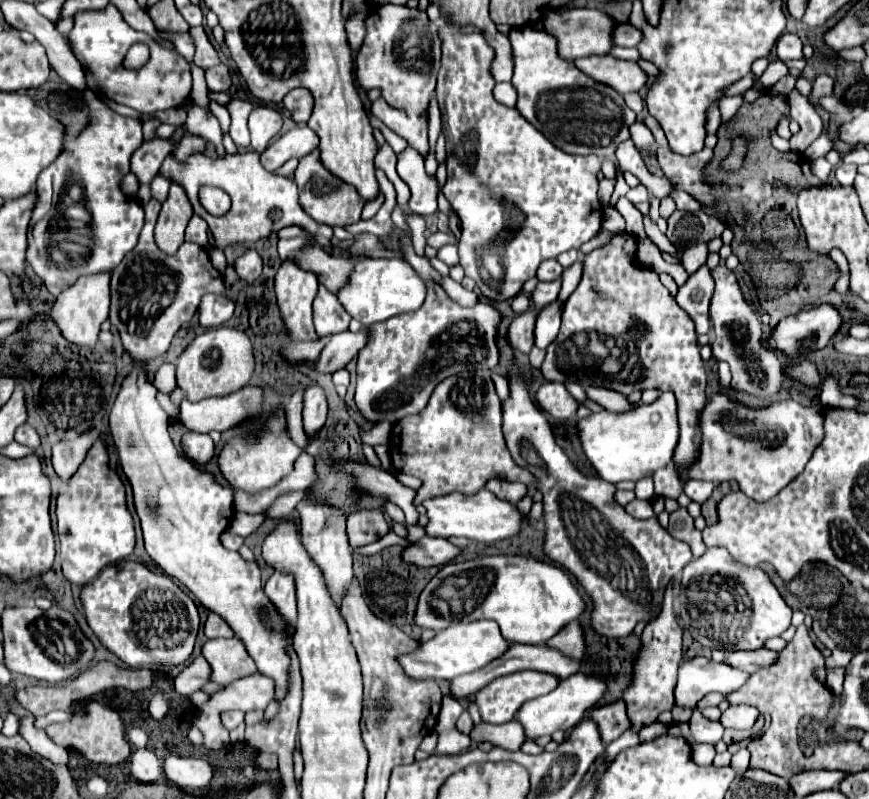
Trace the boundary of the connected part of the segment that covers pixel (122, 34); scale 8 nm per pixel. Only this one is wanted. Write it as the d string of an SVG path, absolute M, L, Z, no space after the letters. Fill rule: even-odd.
M113 4L97 12L77 12L75 26L69 32L69 40L73 44L73 54L77 56L77 60L89 68L85 76L87 86L91 90L99 88L109 100L117 104L131 106L143 114L153 114L157 110L183 106L189 98L191 72L185 58L175 50L167 50L155 44L155 40L149 34L135 32L121 18L119 10ZM137 42L145 42L149 46L151 56L149 62L139 70L129 70L123 66L123 60L127 56L127 50Z

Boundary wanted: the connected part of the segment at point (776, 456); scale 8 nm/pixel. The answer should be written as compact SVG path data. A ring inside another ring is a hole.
M721 390L707 396L699 428L701 454L687 468L685 480L675 462L669 462L669 468L653 474L655 496L677 498L689 480L711 480L715 484L737 480L743 494L755 502L767 502L803 472L813 450L823 440L821 406L805 408L793 400L777 400L765 408L751 408Z

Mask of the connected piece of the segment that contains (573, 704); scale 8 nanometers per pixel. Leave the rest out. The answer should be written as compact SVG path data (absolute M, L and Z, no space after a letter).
M573 674L565 680L561 680L561 684L557 684L557 688L553 692L525 702L521 712L517 712L517 722L525 728L525 736L529 740L535 740L543 734L553 734L555 730L569 732L583 720L585 712L601 700L603 692L605 692L603 680L599 680L595 676L587 676L587 674Z

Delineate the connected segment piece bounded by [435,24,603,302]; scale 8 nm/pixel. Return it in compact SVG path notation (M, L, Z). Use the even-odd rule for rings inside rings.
M441 24L441 26L439 26L439 36L441 36L441 40L443 40L443 60L441 60L441 70L439 70L439 78L437 78L437 90L435 90L435 94L437 94L437 102L439 102L439 110L441 110L441 126L443 126L443 136L445 136L445 142L447 142L447 184L445 184L445 186L443 186L443 194L445 194L445 198L447 198L447 200L449 200L449 204L451 204L451 206L453 206L453 210L455 210L455 214L457 214L457 216L459 216L459 220L461 220L461 238L459 238L459 264L461 264L461 266L463 266L463 270L465 270L465 276L469 276L469 278L473 278L473 280L475 280L475 284L477 284L477 288L479 288L479 290L481 290L481 294L483 294L483 296L485 296L485 298L489 298L489 300L491 300L491 302L505 302L505 300L509 300L509 298L513 298L513 296L517 296L517 294L519 294L519 292L521 292L521 286L523 286L523 284L525 284L525 282L527 282L527 280L529 280L529 278L533 278L533 276L535 276L535 272L537 272L537 268L539 268L539 264L541 264L541 262L543 262L543 260L547 260L547 258L557 258L557 256L559 256L559 254L563 254L563 252L567 252L567 250L571 250L571 248L581 248L581 246L583 246L583 244L585 244L585 242L589 242L589 240L591 240L591 238L593 238L593 236L597 236L597 232L599 232L599 230L601 230L601 222L603 222L603 208L601 208L601 202L599 202L599 196L597 196L597 184L599 184L599 182L597 182L597 172L599 172L599 170L601 170L601 160L599 160L599 158L597 158L597 156L573 156L573 154L567 154L567 152L561 152L561 150L559 150L559 148L557 148L557 146L555 146L555 144L551 144L551 142L549 142L549 140L545 140L545 136L541 136L541 132L537 132L537 130L535 130L535 128L533 128L533 126L531 126L531 124L529 124L529 122L527 122L527 120L525 120L525 118L523 118L523 116L521 116L521 114L519 114L519 112L517 112L517 110L515 110L515 108L509 108L509 106L503 106L503 104L499 104L499 102L497 102L497 100L495 100L495 98L493 98L493 86L495 86L495 82L493 82L493 78L491 78L491 74L489 74L489 64L491 64L491 60L493 60L493 50L491 50L491 46L489 46L489 44L487 44L487 42L485 42L485 38L483 38L483 34L481 34L481 30L479 30L479 28L473 28L473 26L465 26L465 28L459 28L459 26L453 26L453 24ZM465 152L473 152L473 154L475 154L475 166L469 166L469 162L467 162L467 154L465 154ZM487 246L489 246L489 248L493 248L493 246L495 246L495 248L497 248L497 252L491 252L491 254L495 254L495 260L491 260L491 254L487 254L487 252L483 252L483 248L487 248Z

